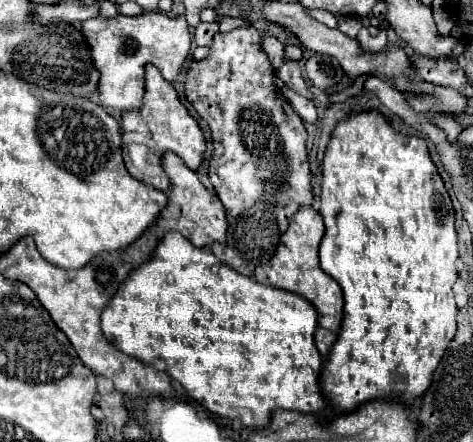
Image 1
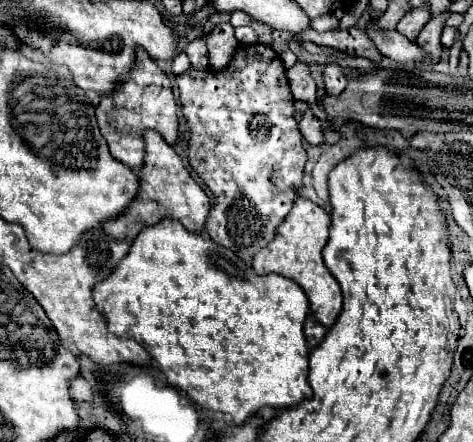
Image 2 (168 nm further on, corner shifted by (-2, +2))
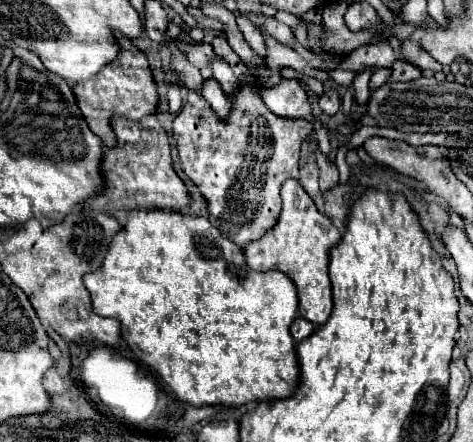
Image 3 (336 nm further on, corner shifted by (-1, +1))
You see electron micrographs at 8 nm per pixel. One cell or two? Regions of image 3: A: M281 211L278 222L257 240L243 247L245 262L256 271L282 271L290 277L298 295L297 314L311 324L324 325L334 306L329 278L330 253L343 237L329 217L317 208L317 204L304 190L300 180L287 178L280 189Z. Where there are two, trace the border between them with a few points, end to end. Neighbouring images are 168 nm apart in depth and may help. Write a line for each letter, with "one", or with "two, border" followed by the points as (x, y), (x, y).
A: one

